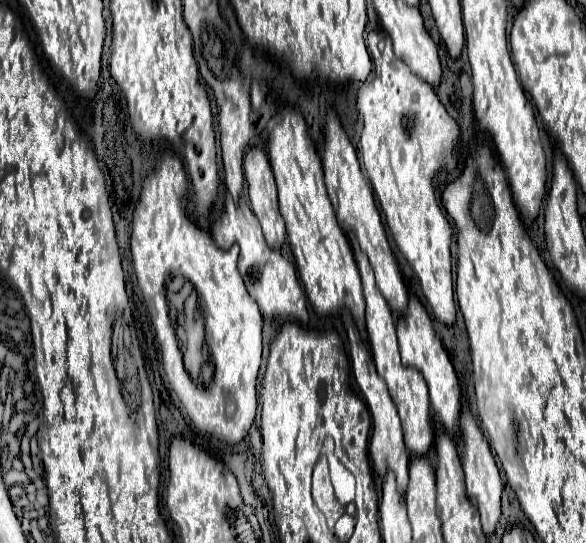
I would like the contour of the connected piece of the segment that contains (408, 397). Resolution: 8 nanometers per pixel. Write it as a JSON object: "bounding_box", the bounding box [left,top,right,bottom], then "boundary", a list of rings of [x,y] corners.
{"bounding_box":[348,234,434,456],"boundary":[[[348,234],[348,240],[352,244],[352,250],[354,250],[360,274],[362,274],[362,286],[364,286],[364,298],[366,298],[366,330],[368,330],[368,342],[370,342],[370,352],[372,352],[376,370],[386,380],[390,396],[392,396],[392,400],[394,400],[394,404],[398,408],[398,414],[400,414],[400,420],[402,420],[402,428],[404,428],[406,448],[410,450],[410,454],[424,456],[432,448],[432,440],[434,440],[432,426],[430,426],[430,402],[428,402],[426,380],[422,378],[422,374],[418,374],[418,370],[402,366],[392,312],[390,312],[390,308],[388,308],[382,292],[376,286],[374,272],[370,268],[370,262],[366,262],[366,258],[362,256],[362,250],[358,246],[356,236]]]}

